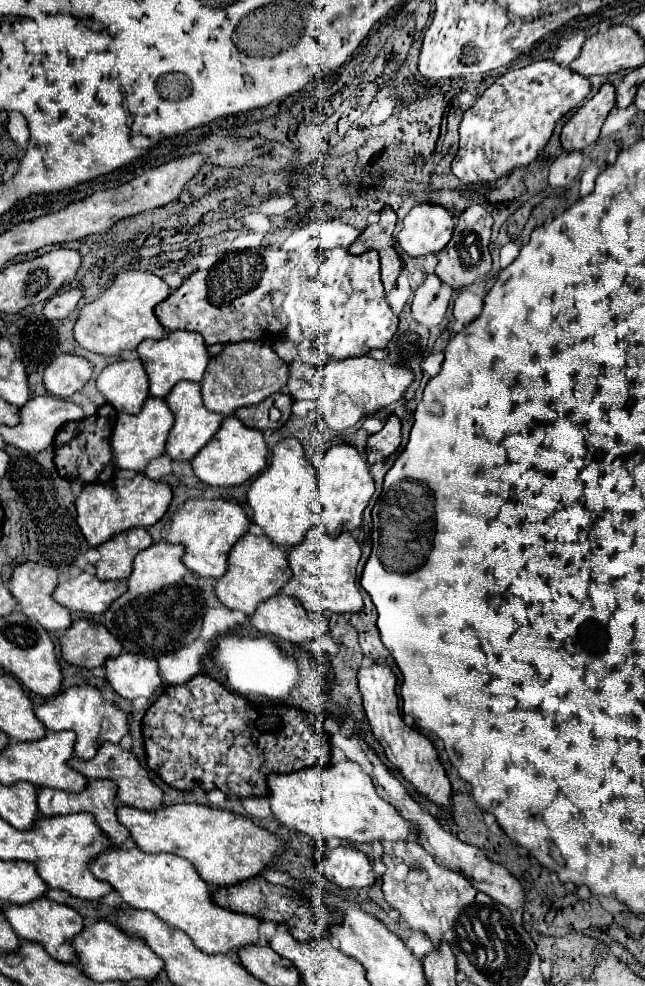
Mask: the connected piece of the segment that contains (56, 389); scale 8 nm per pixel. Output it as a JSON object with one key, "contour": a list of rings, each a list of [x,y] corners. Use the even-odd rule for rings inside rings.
{"contour":[[[57,356],[43,374],[45,388],[59,398],[69,398],[91,378],[91,364],[79,356]]]}

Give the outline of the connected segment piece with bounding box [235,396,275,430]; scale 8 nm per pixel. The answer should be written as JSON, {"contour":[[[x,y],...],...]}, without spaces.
{"contour":[[[269,396],[267,400],[263,400],[261,404],[255,404],[255,406],[245,406],[245,408],[239,408],[235,412],[235,416],[247,424],[249,428],[257,428],[257,430],[265,430],[271,426],[267,414],[269,414],[269,408],[273,406],[273,396]]]}

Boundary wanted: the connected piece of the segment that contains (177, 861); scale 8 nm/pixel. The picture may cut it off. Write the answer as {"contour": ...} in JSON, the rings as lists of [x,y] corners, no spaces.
{"contour":[[[139,848],[133,850],[107,850],[91,862],[91,872],[109,882],[123,898],[123,902],[135,910],[149,910],[157,914],[169,926],[183,930],[199,950],[207,954],[235,956],[239,948],[261,944],[259,920],[255,916],[237,914],[225,910],[213,902],[209,884],[195,872],[189,860],[175,854],[145,854]]]}

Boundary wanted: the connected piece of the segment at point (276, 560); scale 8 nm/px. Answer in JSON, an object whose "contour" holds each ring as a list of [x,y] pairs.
{"contour":[[[245,534],[233,546],[229,554],[229,570],[225,572],[225,576],[217,580],[215,594],[219,602],[223,602],[229,610],[239,610],[245,616],[251,616],[263,600],[279,594],[289,580],[291,580],[291,568],[287,564],[285,550],[271,544],[271,540],[267,540],[265,534],[261,536]]]}

